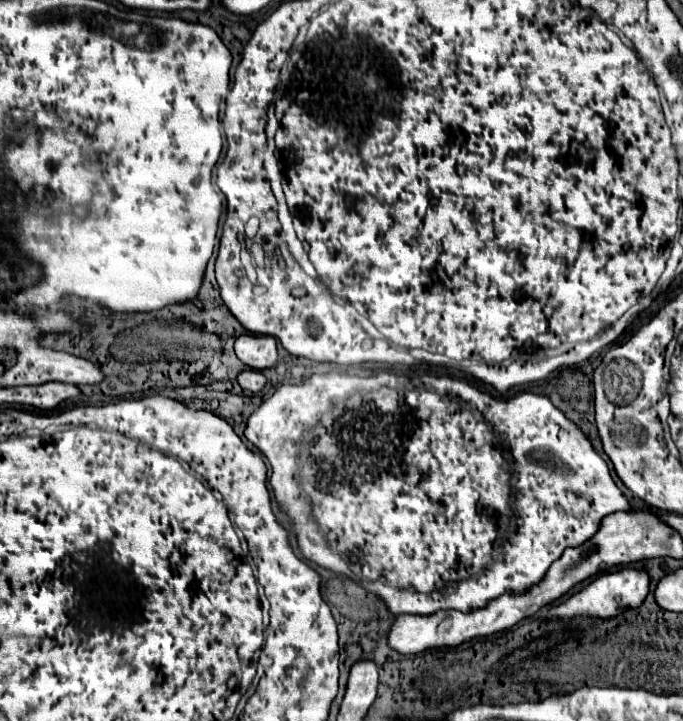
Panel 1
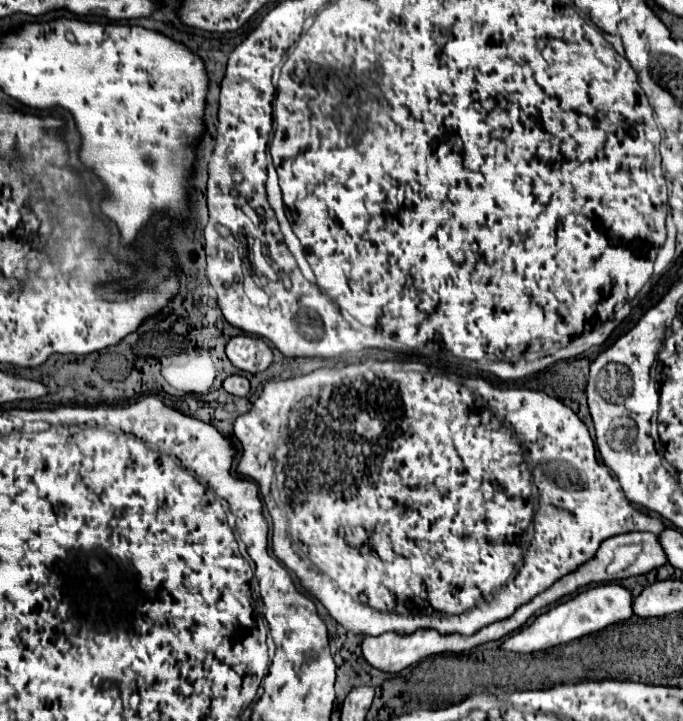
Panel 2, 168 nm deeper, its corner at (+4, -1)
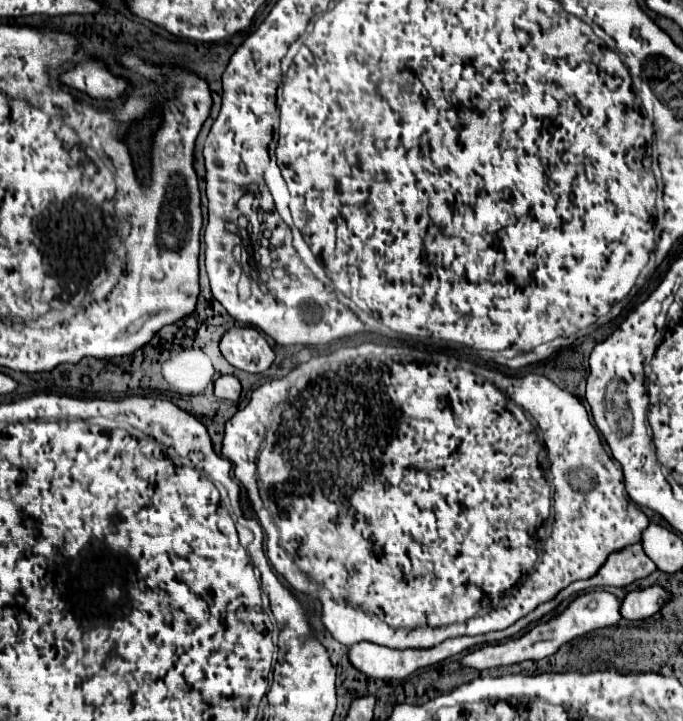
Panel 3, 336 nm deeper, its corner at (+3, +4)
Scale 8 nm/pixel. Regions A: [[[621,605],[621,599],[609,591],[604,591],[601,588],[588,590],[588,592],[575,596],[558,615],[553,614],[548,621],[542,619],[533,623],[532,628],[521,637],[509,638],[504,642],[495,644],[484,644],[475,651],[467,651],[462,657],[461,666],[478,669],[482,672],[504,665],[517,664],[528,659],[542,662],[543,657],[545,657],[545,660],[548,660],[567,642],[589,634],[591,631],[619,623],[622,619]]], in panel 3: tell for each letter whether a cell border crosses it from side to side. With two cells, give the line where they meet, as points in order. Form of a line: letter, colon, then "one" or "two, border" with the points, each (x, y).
A: one

